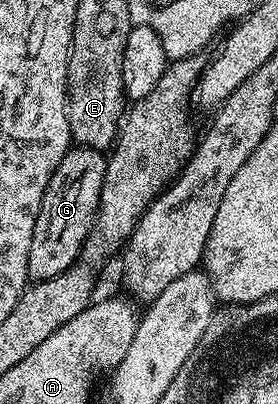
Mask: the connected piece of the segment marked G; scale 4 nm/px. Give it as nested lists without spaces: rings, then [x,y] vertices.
[[[71,147],[64,155],[64,159],[60,159],[60,167],[56,167],[56,171],[44,191],[40,215],[36,219],[36,227],[32,231],[32,251],[28,251],[28,278],[31,282],[37,283],[52,279],[81,258],[82,245],[85,243],[90,229],[94,226],[94,216],[98,214],[106,163],[107,158],[99,150],[81,147]]]

